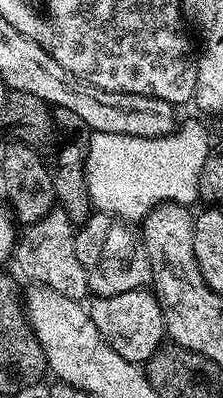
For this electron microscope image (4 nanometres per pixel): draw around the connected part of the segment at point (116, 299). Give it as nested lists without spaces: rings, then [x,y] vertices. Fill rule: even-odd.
[[[154,290],[117,293],[113,297],[101,295],[90,301],[92,303],[89,303],[89,310],[93,325],[97,325],[101,337],[105,337],[110,347],[117,349],[117,353],[125,357],[125,361],[146,364],[147,360],[153,357],[153,353],[157,353],[157,349],[164,346],[167,326],[163,320],[159,296]]]

